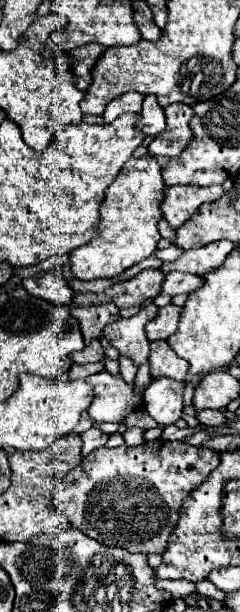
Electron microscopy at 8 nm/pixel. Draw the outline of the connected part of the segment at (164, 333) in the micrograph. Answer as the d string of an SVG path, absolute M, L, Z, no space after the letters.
M169 304L165 308L159 310L157 318L151 320L147 324L147 338L149 340L167 340L171 334L175 334L177 330L177 322L181 318L181 306L175 306L175 304Z

